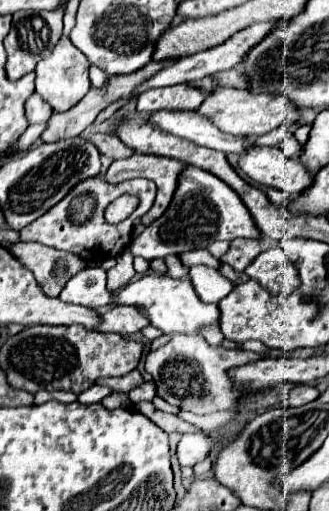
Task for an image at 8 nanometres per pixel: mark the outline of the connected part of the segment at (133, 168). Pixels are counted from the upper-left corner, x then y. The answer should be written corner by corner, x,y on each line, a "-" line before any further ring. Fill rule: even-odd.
134,154
126,160
114,160
108,172
104,174
104,180
108,184
120,184
134,178
150,178
154,182
156,202
150,208
150,212
142,216
142,224
150,226
170,206
182,170
184,170
184,164
180,160
160,158
160,156
150,156
150,154

